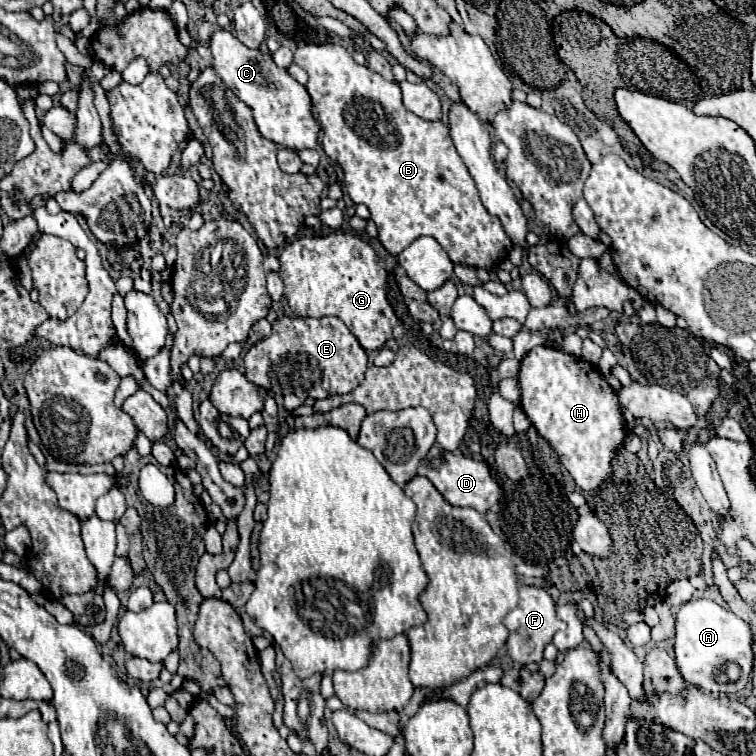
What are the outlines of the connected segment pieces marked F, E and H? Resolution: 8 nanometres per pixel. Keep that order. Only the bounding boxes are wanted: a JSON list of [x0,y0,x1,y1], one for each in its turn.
[[504,585,562,665],[244,317,366,399],[518,347,626,491]]

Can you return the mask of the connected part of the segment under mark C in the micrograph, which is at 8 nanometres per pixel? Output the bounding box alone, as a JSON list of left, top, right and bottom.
[210,29,320,151]

